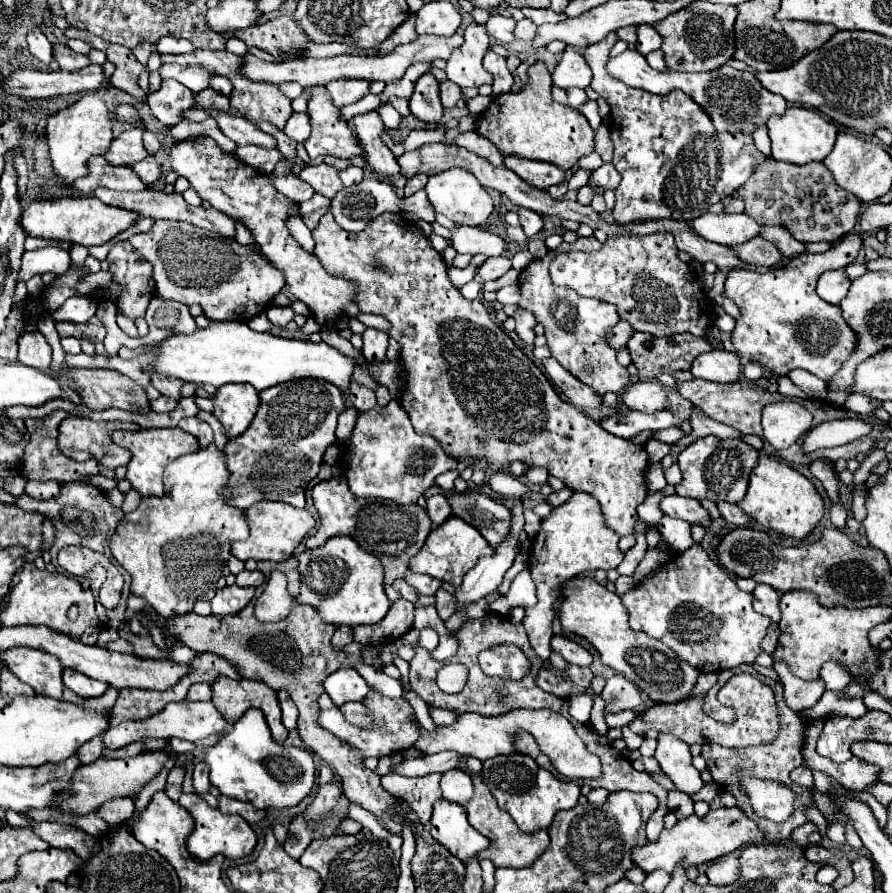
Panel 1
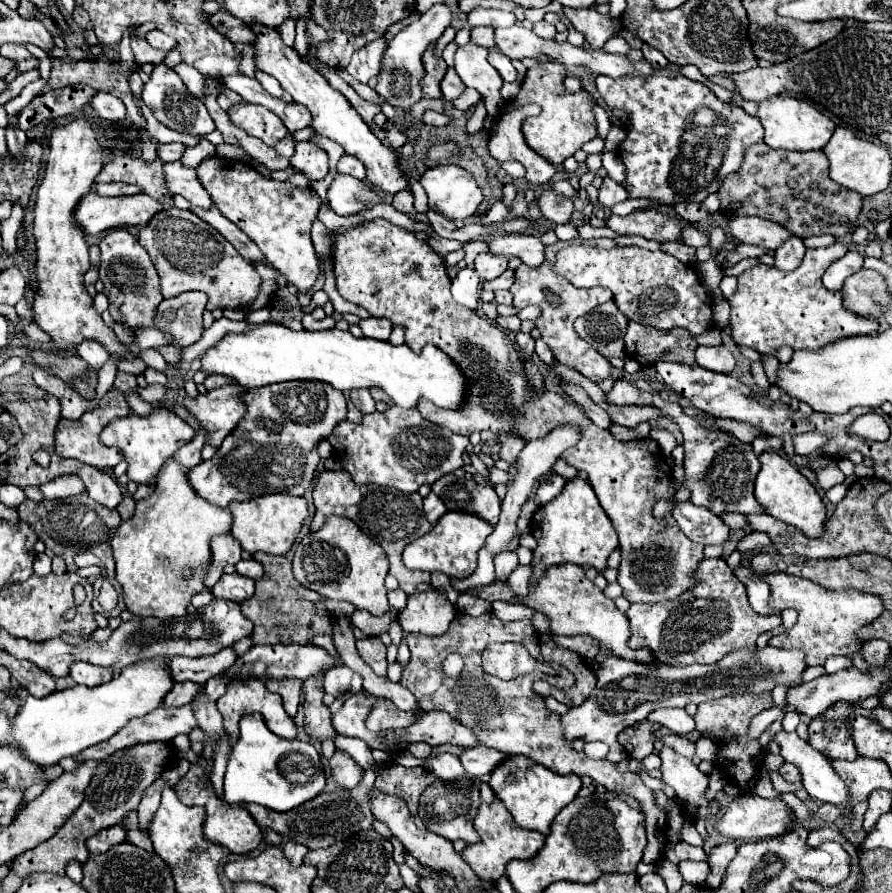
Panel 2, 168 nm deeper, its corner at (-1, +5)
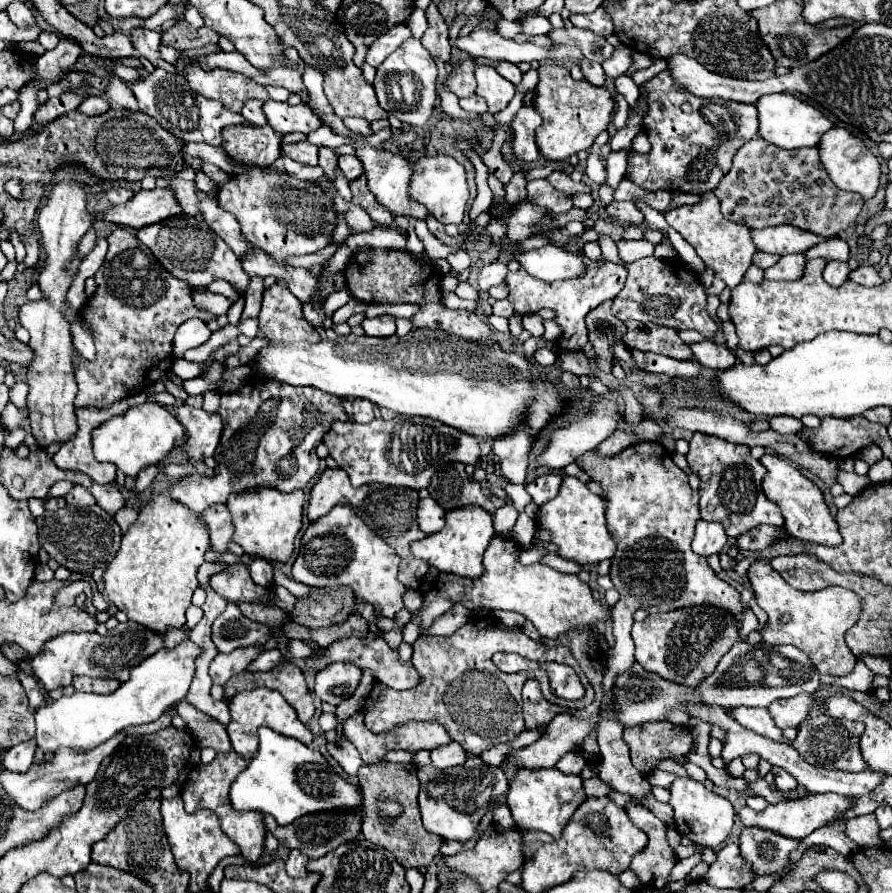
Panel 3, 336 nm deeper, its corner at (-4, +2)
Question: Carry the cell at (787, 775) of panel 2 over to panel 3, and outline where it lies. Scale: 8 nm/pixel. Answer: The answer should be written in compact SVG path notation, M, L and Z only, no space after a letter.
M772 768L770 772L774 774L774 782L776 782L776 788L778 788L778 790L782 790L782 792L792 792L792 790L796 790L798 782L796 782L784 768Z

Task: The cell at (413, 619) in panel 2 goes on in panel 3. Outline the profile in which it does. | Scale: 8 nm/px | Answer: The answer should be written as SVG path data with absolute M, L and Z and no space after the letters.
M494 536L484 552L486 572L478 578L462 578L456 574L440 574L436 584L426 592L426 606L422 608L422 630L428 628L438 616L448 612L454 604L462 602L470 610L512 610L526 616L544 638L558 638L562 632L576 626L594 626L606 620L606 608L592 600L590 586L580 582L574 574L560 574L550 566L522 566L518 562L520 546L512 538Z

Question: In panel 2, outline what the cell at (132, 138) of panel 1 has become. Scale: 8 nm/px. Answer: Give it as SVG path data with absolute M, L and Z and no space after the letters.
M169 143L169 145L159 145L157 147L157 159L167 163L167 161L175 161L183 155L183 143Z

